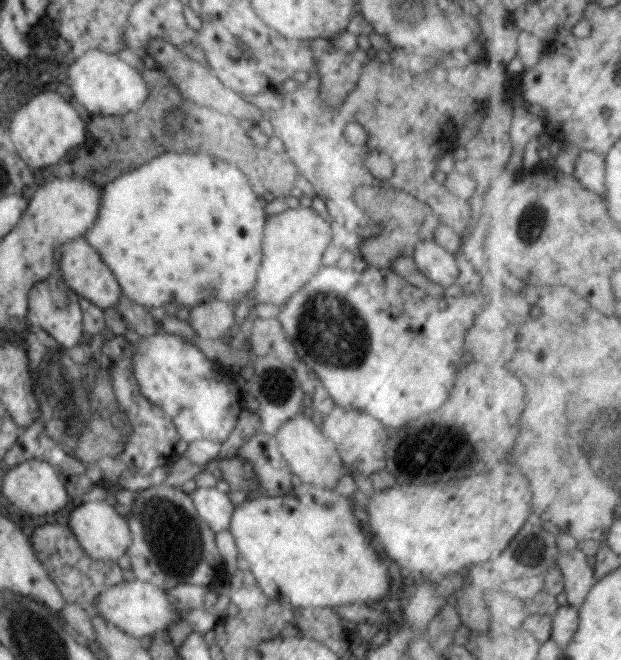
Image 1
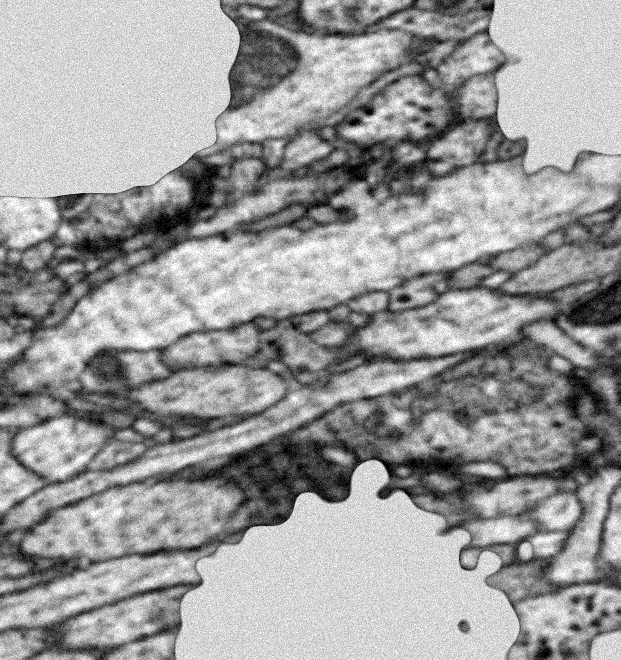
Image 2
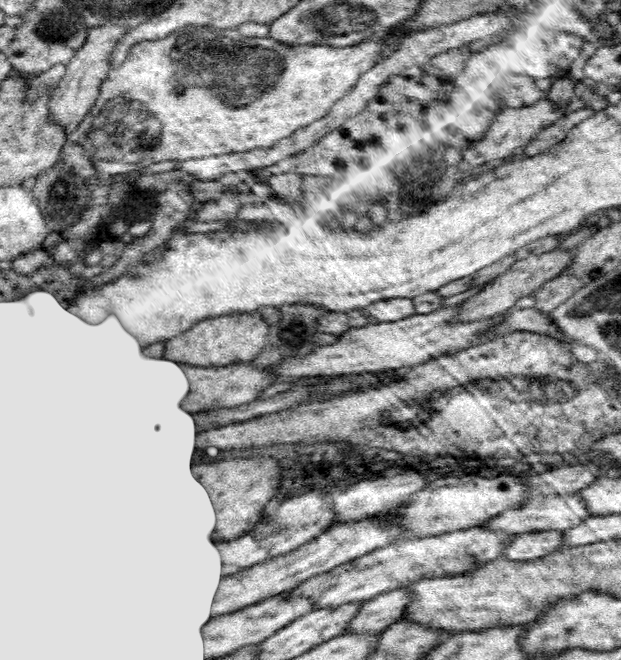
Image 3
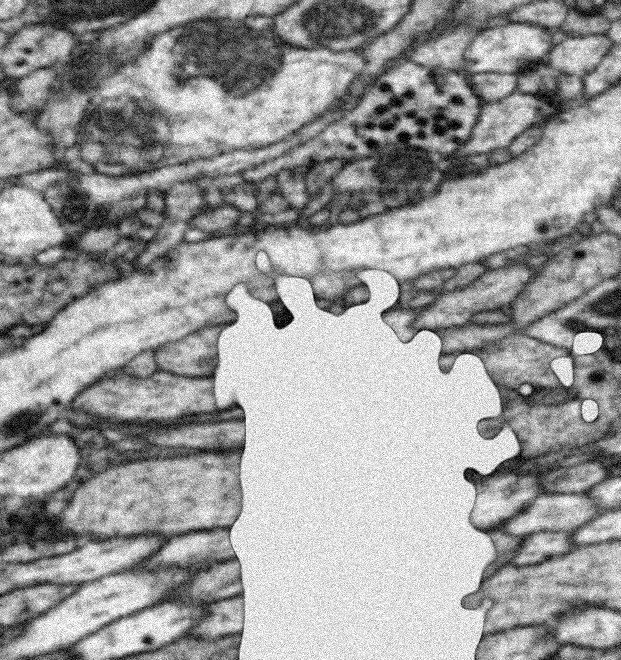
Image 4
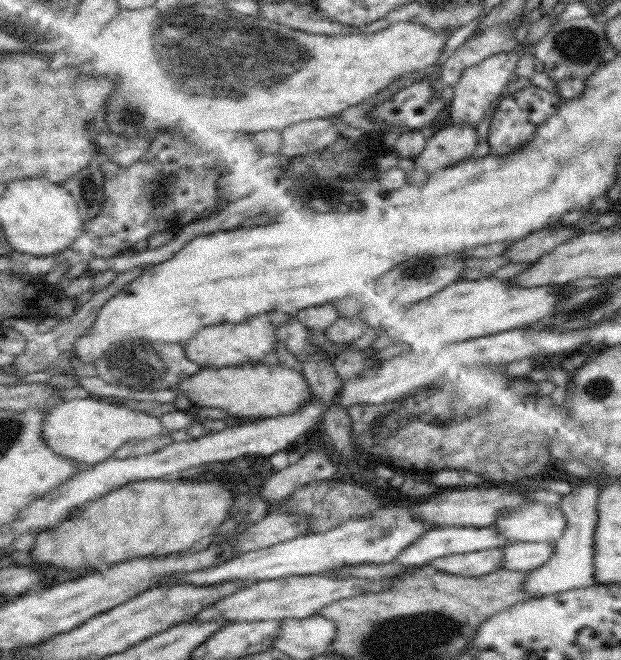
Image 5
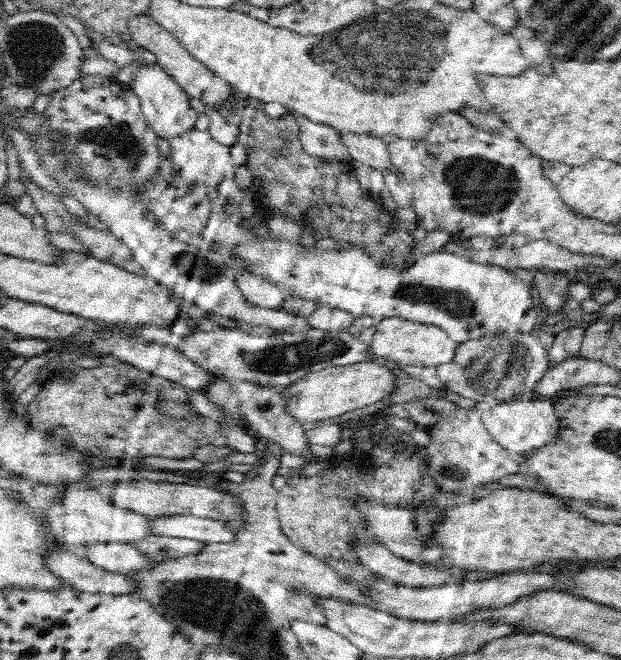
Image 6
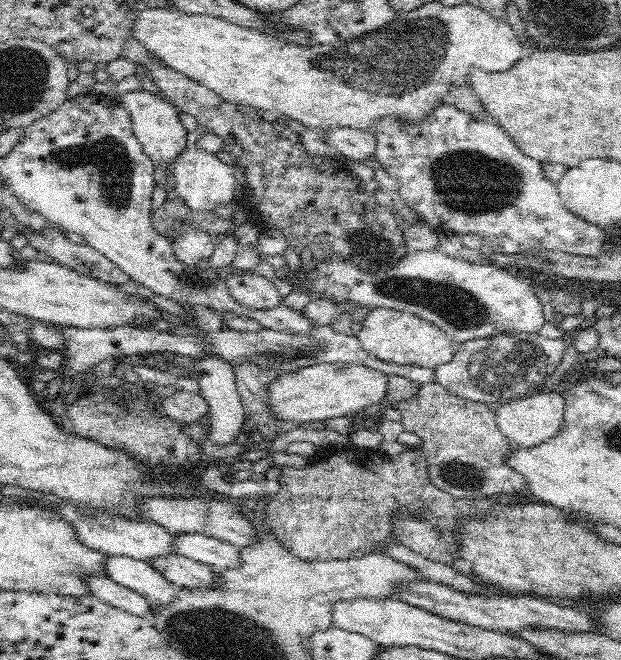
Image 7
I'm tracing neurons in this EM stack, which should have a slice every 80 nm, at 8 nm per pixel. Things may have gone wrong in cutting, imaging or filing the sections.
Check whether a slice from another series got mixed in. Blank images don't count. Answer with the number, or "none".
1

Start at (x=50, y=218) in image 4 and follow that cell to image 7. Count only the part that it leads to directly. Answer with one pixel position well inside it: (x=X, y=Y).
(x=601, y=193)

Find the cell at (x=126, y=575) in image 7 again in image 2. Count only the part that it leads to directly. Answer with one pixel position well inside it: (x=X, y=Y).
(x=547, y=544)

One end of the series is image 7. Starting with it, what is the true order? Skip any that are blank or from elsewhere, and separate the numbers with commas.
7, 6, 5, 2, 3, 4

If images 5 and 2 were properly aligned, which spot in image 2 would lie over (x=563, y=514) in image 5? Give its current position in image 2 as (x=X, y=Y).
(x=571, y=507)

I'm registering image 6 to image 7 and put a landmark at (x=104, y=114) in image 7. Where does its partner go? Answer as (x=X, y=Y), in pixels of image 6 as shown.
(x=117, y=95)

